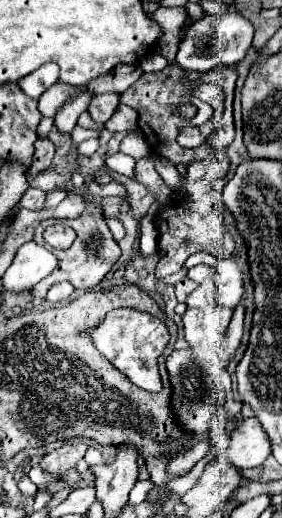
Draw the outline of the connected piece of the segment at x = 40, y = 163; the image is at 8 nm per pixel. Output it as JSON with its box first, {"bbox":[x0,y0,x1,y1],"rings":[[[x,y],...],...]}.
{"bbox":[27,138,55,176],"rings":[[[39,138],[35,142],[35,154],[33,154],[33,164],[31,168],[27,170],[29,176],[37,176],[41,174],[43,170],[47,170],[51,166],[51,160],[53,160],[53,154],[55,154],[55,146],[49,138]]]}

